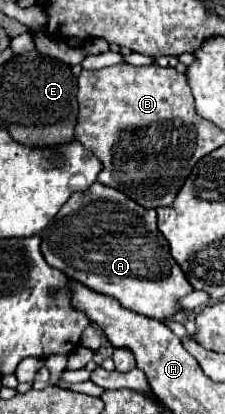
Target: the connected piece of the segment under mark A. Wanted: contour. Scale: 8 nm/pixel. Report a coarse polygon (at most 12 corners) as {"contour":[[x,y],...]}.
{"contour":[[91,184],[41,232],[49,266],[169,320],[193,292],[157,212]]}

